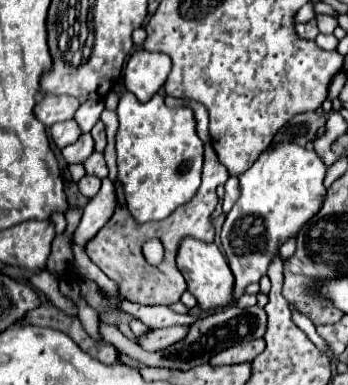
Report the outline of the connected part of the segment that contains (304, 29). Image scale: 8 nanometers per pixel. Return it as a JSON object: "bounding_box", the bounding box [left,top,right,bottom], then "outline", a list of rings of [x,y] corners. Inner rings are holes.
{"bounding_box":[297,19,319,39],"outline":[[[311,19],[307,23],[297,23],[297,35],[305,37],[305,39],[315,39],[319,35],[319,29],[317,29],[315,19]]]}

